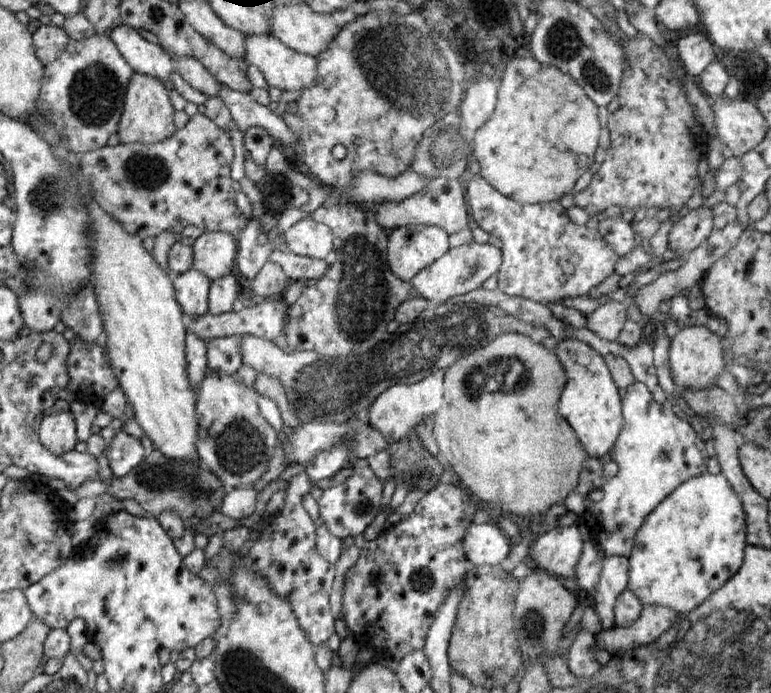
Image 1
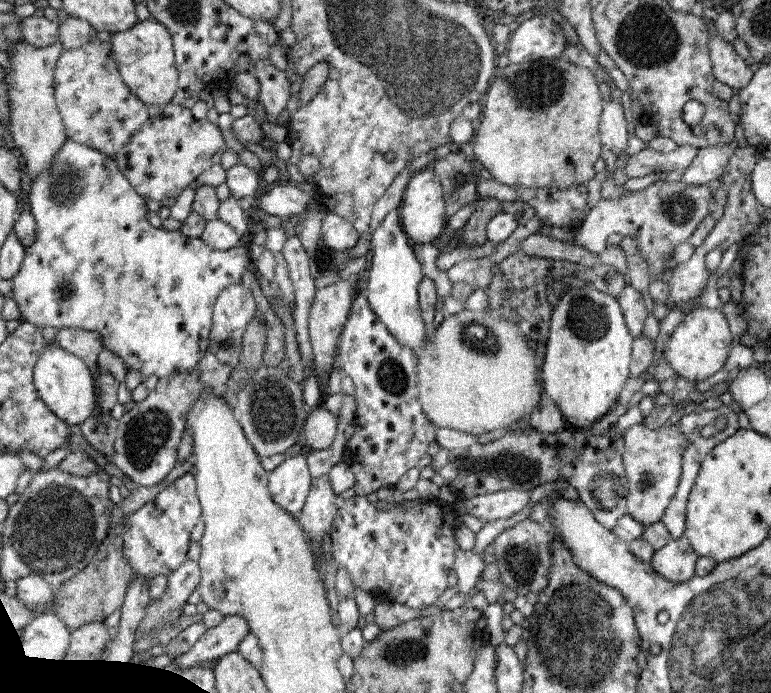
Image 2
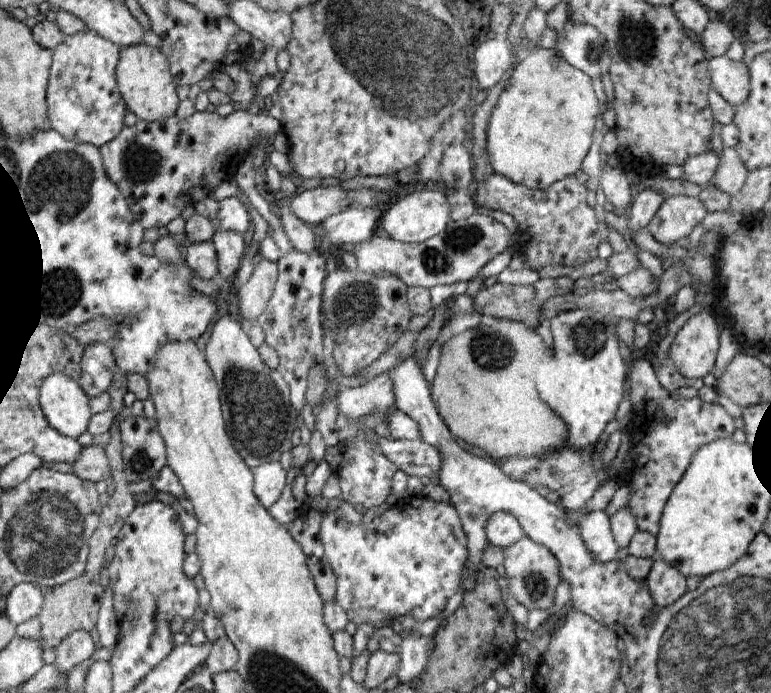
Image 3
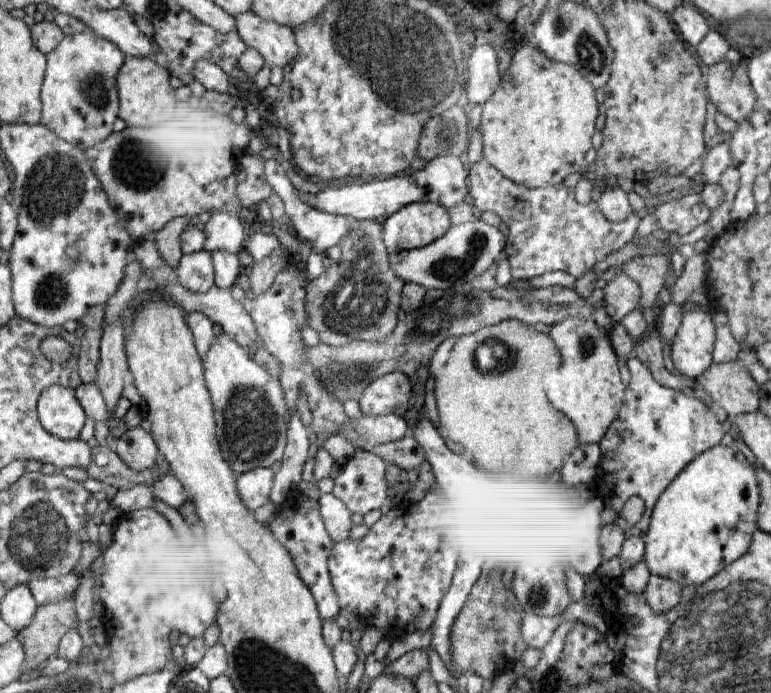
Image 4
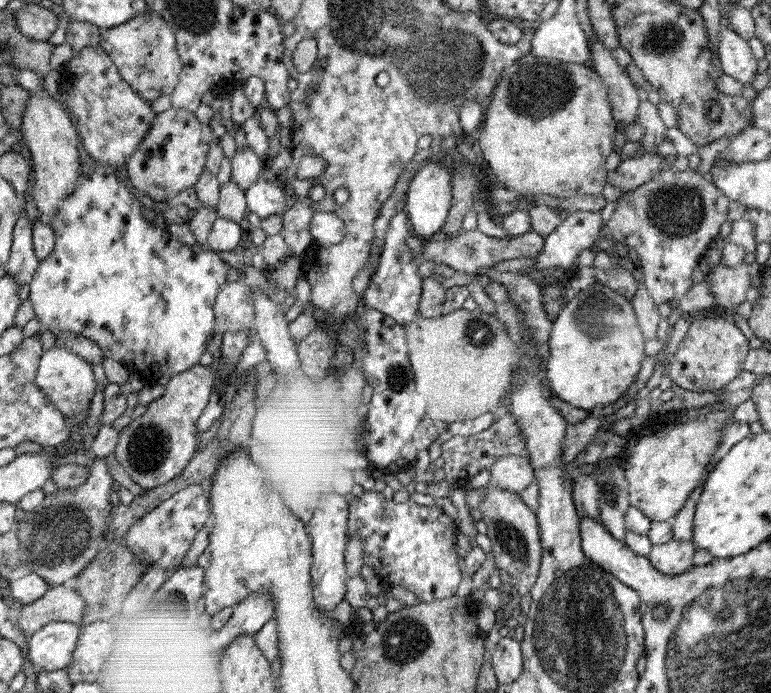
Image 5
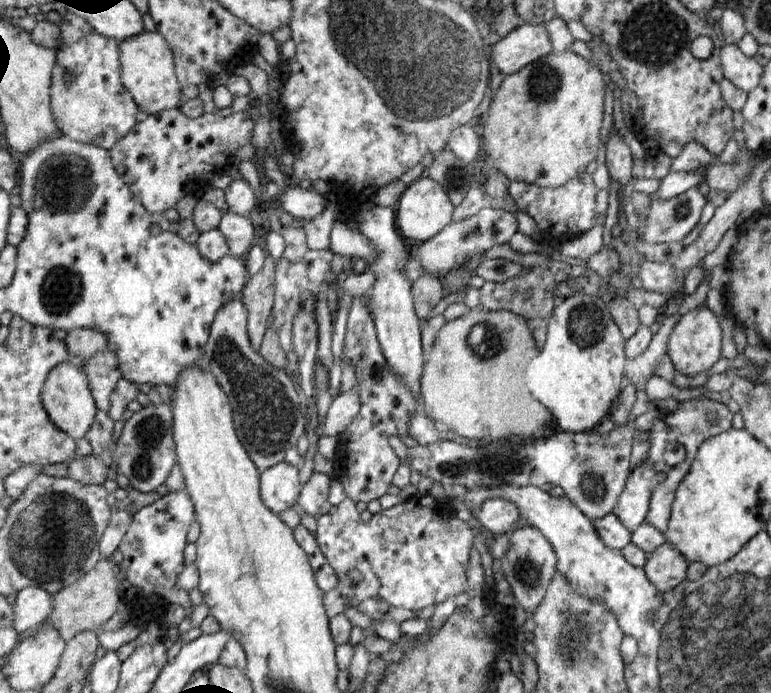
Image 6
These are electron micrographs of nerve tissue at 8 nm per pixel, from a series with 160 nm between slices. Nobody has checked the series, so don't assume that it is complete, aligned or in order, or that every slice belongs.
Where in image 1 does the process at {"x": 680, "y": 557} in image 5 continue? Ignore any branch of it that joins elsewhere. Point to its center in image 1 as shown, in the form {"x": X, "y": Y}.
{"x": 653, "y": 621}

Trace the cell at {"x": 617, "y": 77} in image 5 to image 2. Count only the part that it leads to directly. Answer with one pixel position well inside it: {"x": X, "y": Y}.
{"x": 614, "y": 137}

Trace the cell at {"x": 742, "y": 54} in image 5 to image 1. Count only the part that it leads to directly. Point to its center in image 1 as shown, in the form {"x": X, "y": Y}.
{"x": 739, "y": 125}

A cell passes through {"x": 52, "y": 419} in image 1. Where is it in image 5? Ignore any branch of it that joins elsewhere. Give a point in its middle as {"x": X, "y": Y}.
{"x": 70, "y": 380}

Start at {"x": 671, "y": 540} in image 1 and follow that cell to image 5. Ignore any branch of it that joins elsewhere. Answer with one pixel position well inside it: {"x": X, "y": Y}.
{"x": 746, "y": 496}

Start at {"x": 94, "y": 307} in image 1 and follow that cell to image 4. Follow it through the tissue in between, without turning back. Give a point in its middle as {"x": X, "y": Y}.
{"x": 94, "y": 320}

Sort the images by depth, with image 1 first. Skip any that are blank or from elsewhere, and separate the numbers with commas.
1, 4, 3, 6, 2, 5

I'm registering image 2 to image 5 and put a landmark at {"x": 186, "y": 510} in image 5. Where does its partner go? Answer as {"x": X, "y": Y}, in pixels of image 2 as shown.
{"x": 183, "y": 505}

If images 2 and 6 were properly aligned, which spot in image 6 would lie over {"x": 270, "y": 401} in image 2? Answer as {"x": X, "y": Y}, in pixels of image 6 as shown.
{"x": 271, "y": 405}

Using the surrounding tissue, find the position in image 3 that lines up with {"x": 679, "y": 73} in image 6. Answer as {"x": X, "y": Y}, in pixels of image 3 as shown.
{"x": 669, "y": 77}

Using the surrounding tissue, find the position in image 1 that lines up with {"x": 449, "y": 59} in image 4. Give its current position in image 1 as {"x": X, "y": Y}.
{"x": 455, "y": 72}

